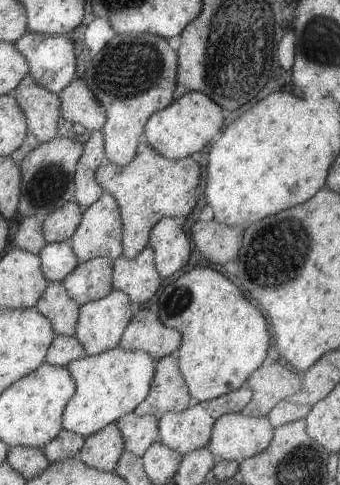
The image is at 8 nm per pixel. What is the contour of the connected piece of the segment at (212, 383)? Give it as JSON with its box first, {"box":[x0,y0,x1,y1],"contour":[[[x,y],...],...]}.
{"box":[157,268,269,402],"contour":[[[194,268],[167,282],[162,293],[157,297],[158,320],[167,328],[173,328],[181,336],[179,347],[175,351],[178,370],[182,375],[188,393],[193,402],[204,402],[232,392],[245,386],[249,374],[255,371],[267,355],[269,333],[267,323],[257,307],[253,307],[241,291],[225,279],[225,275],[209,269]]]}

